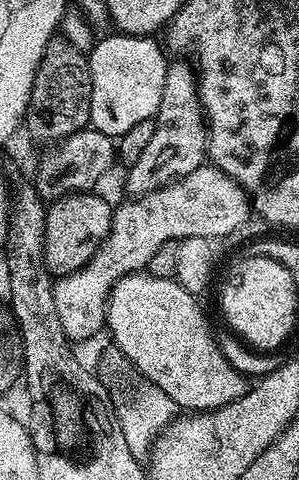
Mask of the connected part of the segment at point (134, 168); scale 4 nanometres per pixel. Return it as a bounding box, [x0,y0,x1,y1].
[127,61,208,197]

